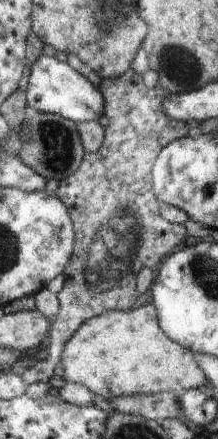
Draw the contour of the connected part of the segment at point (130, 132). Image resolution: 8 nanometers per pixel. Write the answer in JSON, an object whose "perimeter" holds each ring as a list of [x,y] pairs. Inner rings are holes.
{"perimeter":[[[133,69],[127,70],[125,74],[119,76],[119,78],[113,78],[109,80],[102,80],[99,86],[101,90],[101,94],[103,94],[103,100],[105,100],[105,112],[104,116],[109,119],[109,124],[104,127],[104,140],[103,144],[101,144],[101,148],[97,150],[97,152],[89,153],[84,152],[83,159],[81,160],[81,164],[71,176],[65,178],[60,181],[59,188],[55,191],[55,196],[63,202],[65,208],[67,208],[67,212],[69,212],[69,216],[72,220],[74,234],[75,234],[75,243],[73,246],[73,253],[71,254],[71,258],[69,258],[69,262],[67,262],[67,266],[65,266],[65,270],[63,270],[63,274],[65,274],[64,286],[61,288],[56,296],[59,302],[59,313],[52,318],[50,332],[49,332],[49,354],[47,354],[47,358],[45,360],[39,360],[39,362],[34,362],[32,366],[28,368],[25,374],[22,375],[22,380],[25,382],[26,386],[29,386],[33,383],[48,383],[52,380],[52,377],[55,375],[55,369],[57,364],[61,362],[61,356],[63,354],[63,348],[65,348],[65,344],[67,344],[67,340],[71,339],[71,336],[79,330],[79,328],[83,325],[83,322],[87,322],[89,318],[94,318],[95,316],[99,316],[99,314],[105,314],[105,312],[109,311],[122,311],[126,312],[127,310],[132,309],[132,306],[137,302],[137,298],[140,295],[136,289],[137,277],[141,270],[144,268],[156,268],[157,264],[161,264],[162,261],[167,258],[167,254],[171,254],[171,250],[175,248],[182,240],[188,237],[186,229],[183,225],[175,225],[174,223],[165,221],[160,214],[159,204],[160,201],[155,197],[155,194],[152,190],[152,167],[155,162],[155,158],[159,155],[159,152],[168,146],[171,142],[175,140],[179,140],[184,137],[188,137],[189,128],[187,124],[182,121],[175,121],[169,118],[165,112],[163,112],[163,100],[165,100],[167,96],[167,92],[163,90],[161,87],[155,88],[147,88],[145,86],[142,75],[134,72]]]}

